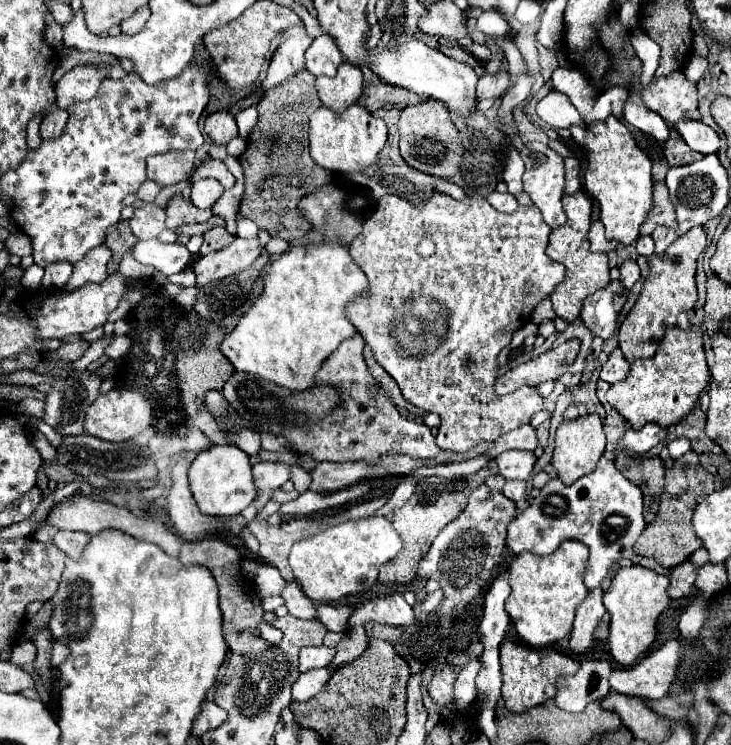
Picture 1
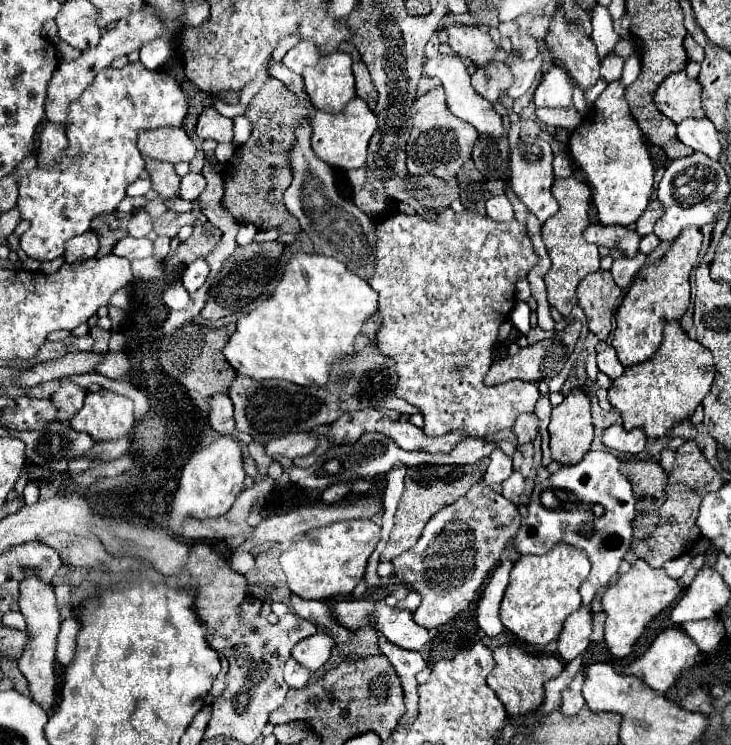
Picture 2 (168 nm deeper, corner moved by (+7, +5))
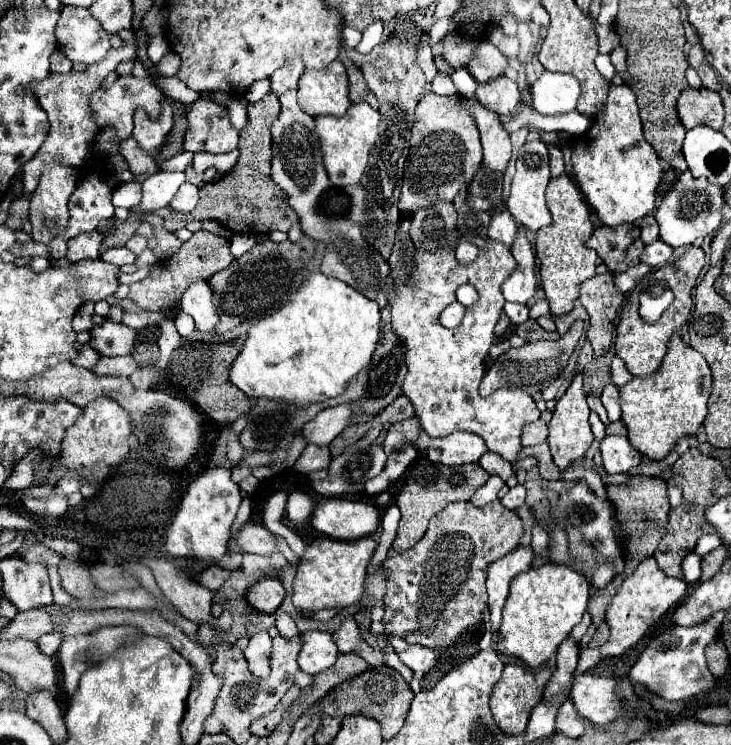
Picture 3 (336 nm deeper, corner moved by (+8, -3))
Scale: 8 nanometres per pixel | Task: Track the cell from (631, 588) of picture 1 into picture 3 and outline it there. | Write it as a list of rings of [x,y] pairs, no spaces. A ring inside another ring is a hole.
[[[645,558],[637,570],[625,578],[625,582],[621,584],[619,592],[613,596],[607,614],[605,614],[605,622],[611,628],[609,640],[599,648],[601,656],[621,656],[623,652],[627,652],[629,648],[633,648],[643,636],[645,632],[671,608],[675,606],[683,594],[687,590],[687,584],[681,578],[669,578],[665,576],[659,568],[657,562],[651,558]]]

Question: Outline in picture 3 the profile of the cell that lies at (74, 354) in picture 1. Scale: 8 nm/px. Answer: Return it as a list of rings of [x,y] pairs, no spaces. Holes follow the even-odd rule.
[[[83,344],[83,346],[79,348],[77,358],[73,360],[73,364],[91,370],[91,368],[97,364],[97,360],[99,360],[99,354],[95,354],[95,350],[91,348],[91,344]]]

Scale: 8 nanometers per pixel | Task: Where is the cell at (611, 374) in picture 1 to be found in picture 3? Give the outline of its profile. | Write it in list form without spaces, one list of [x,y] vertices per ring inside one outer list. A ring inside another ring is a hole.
[[[613,358],[613,364],[611,364],[611,378],[613,378],[613,384],[615,386],[623,386],[623,384],[627,384],[633,376],[625,370],[625,364],[621,362],[621,358]]]

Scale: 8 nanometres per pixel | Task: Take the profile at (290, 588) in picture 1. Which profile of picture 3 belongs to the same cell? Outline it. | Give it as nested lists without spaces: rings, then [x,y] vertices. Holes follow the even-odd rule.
[[[347,616],[339,628],[331,634],[333,640],[337,642],[337,648],[341,654],[359,654],[361,658],[365,658],[371,666],[381,666],[383,664],[383,656],[379,650],[373,650],[359,634],[359,628],[357,628],[357,622]]]

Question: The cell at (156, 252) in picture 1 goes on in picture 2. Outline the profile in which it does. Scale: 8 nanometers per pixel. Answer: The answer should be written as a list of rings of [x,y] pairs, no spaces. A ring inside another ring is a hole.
[[[132,236],[122,238],[112,248],[112,254],[122,256],[122,258],[128,258],[128,260],[148,258],[148,256],[152,256],[152,252],[154,252],[154,248],[152,248],[152,242],[148,238],[132,238]]]

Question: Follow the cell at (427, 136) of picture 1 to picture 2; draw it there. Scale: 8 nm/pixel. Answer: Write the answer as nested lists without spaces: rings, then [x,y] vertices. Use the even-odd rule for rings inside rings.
[[[436,86],[424,96],[416,98],[412,106],[412,122],[414,122],[414,128],[410,132],[408,148],[406,148],[408,172],[414,176],[432,174],[442,180],[454,178],[462,168],[462,164],[470,160],[472,146],[478,140],[478,130],[472,124],[460,118],[454,118],[454,114],[446,106],[446,94],[442,86]]]

